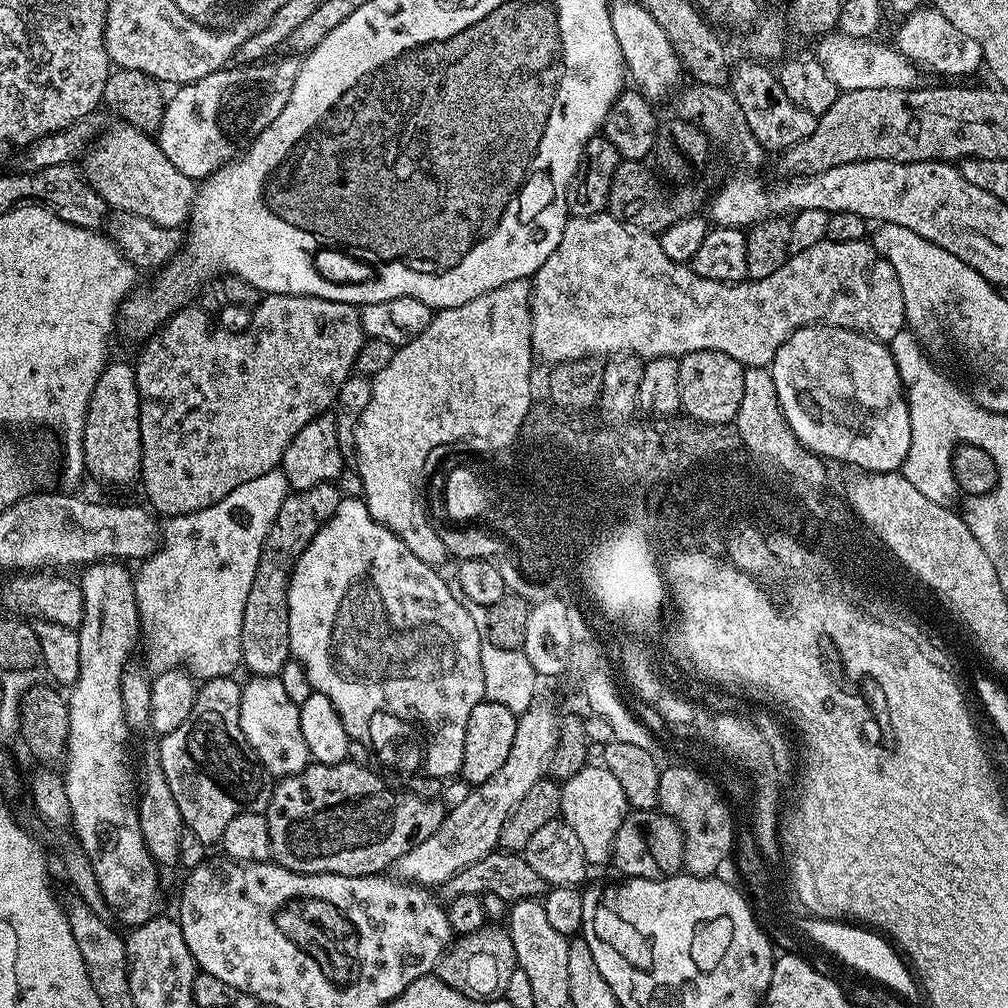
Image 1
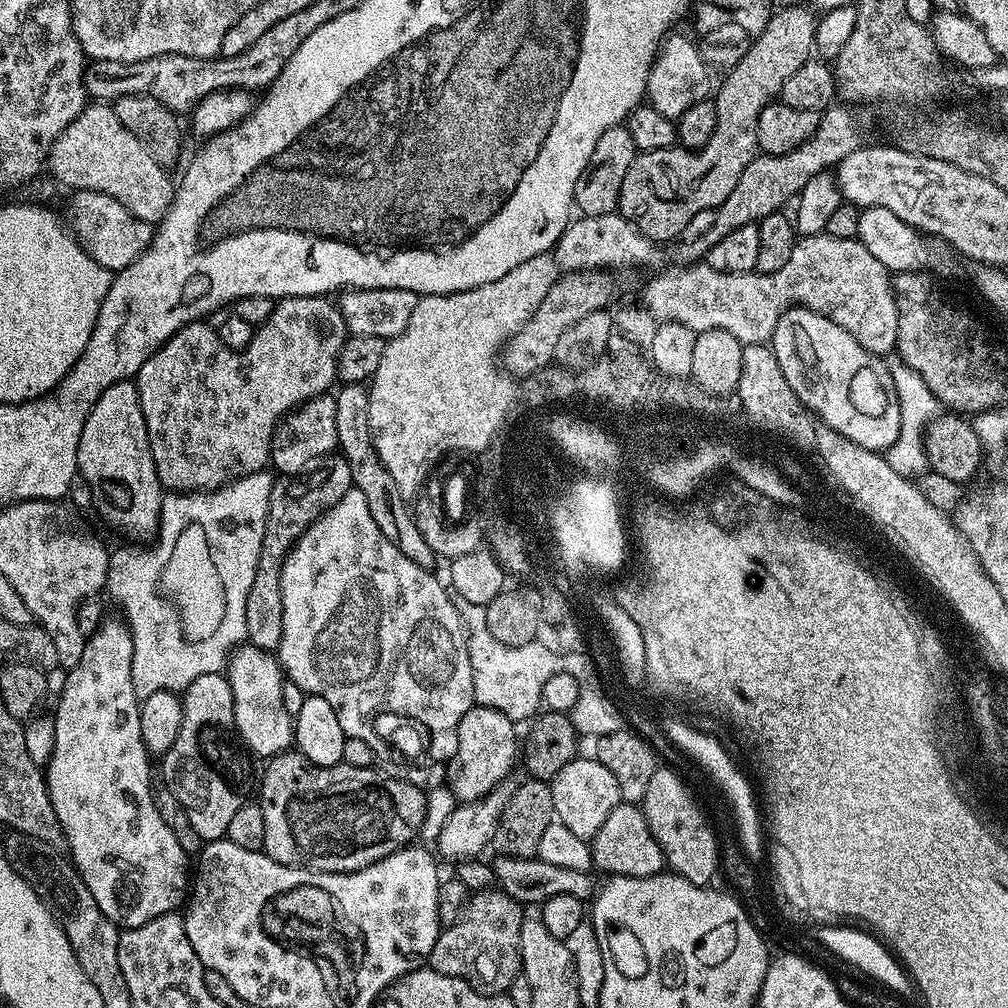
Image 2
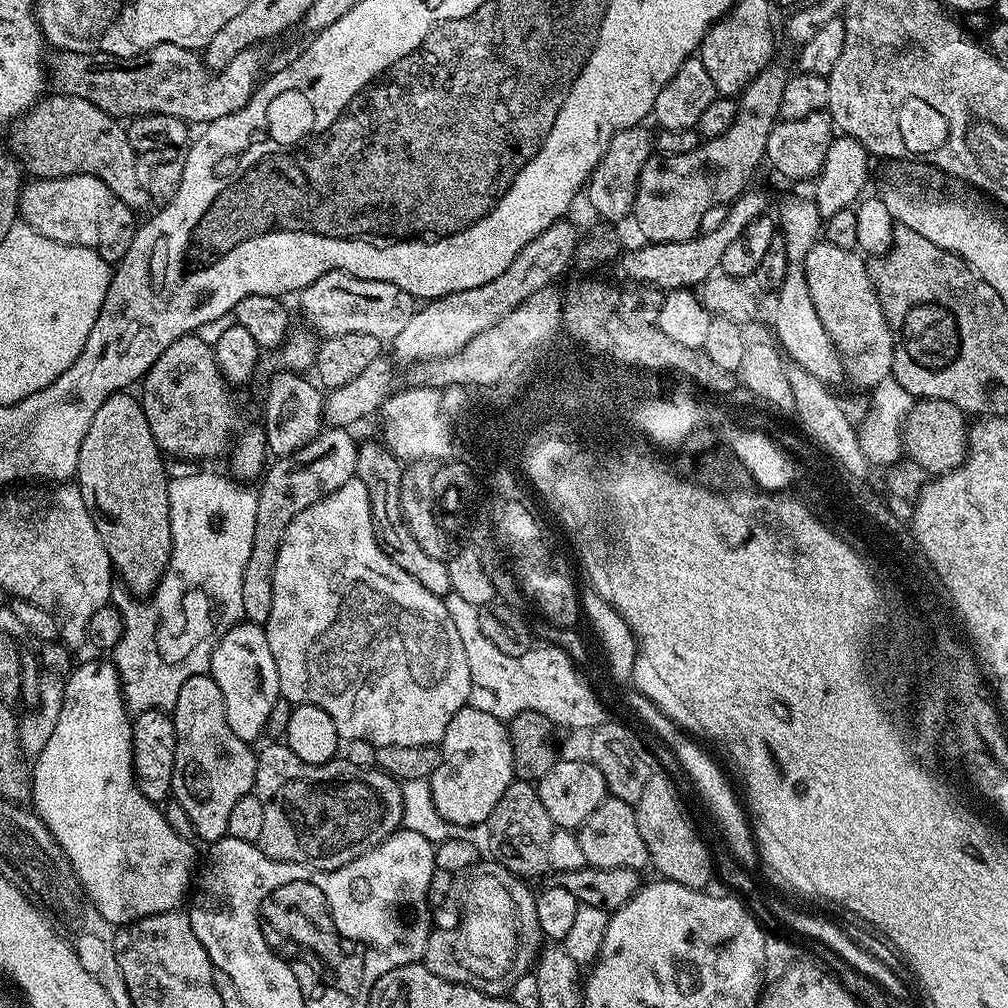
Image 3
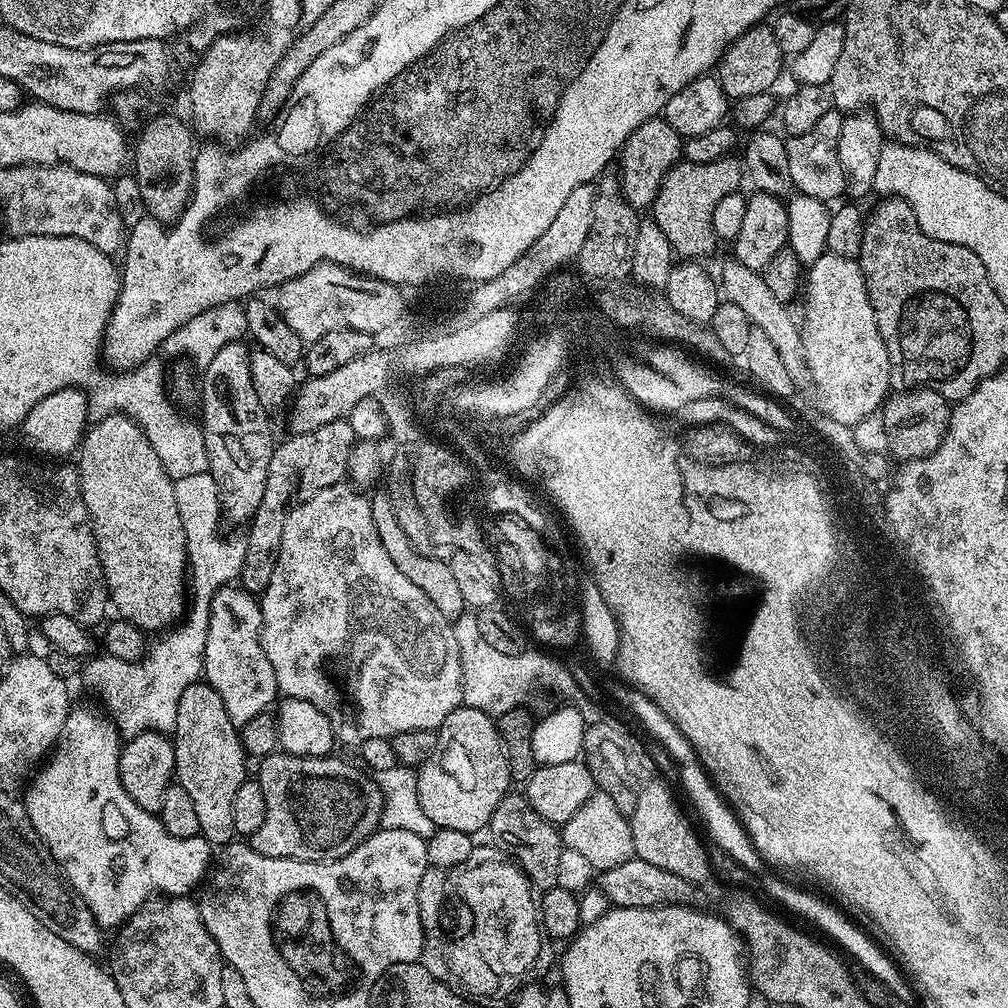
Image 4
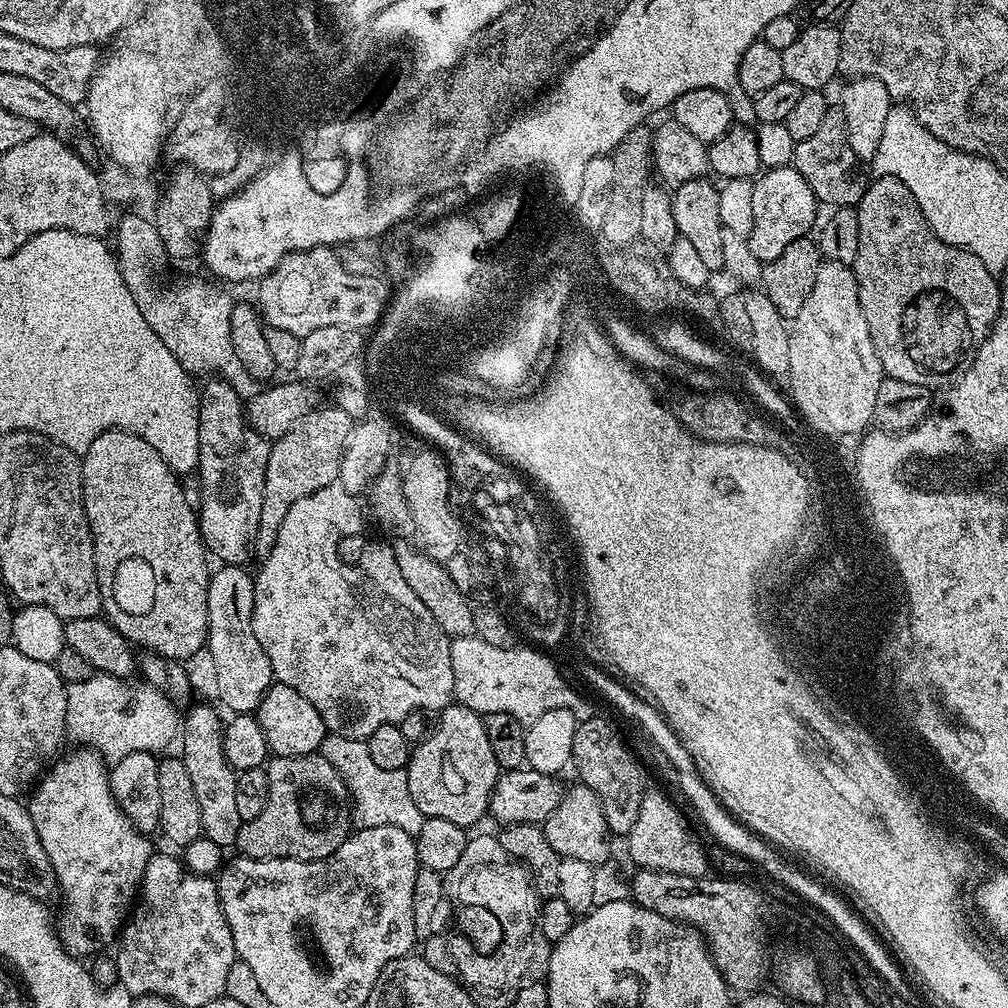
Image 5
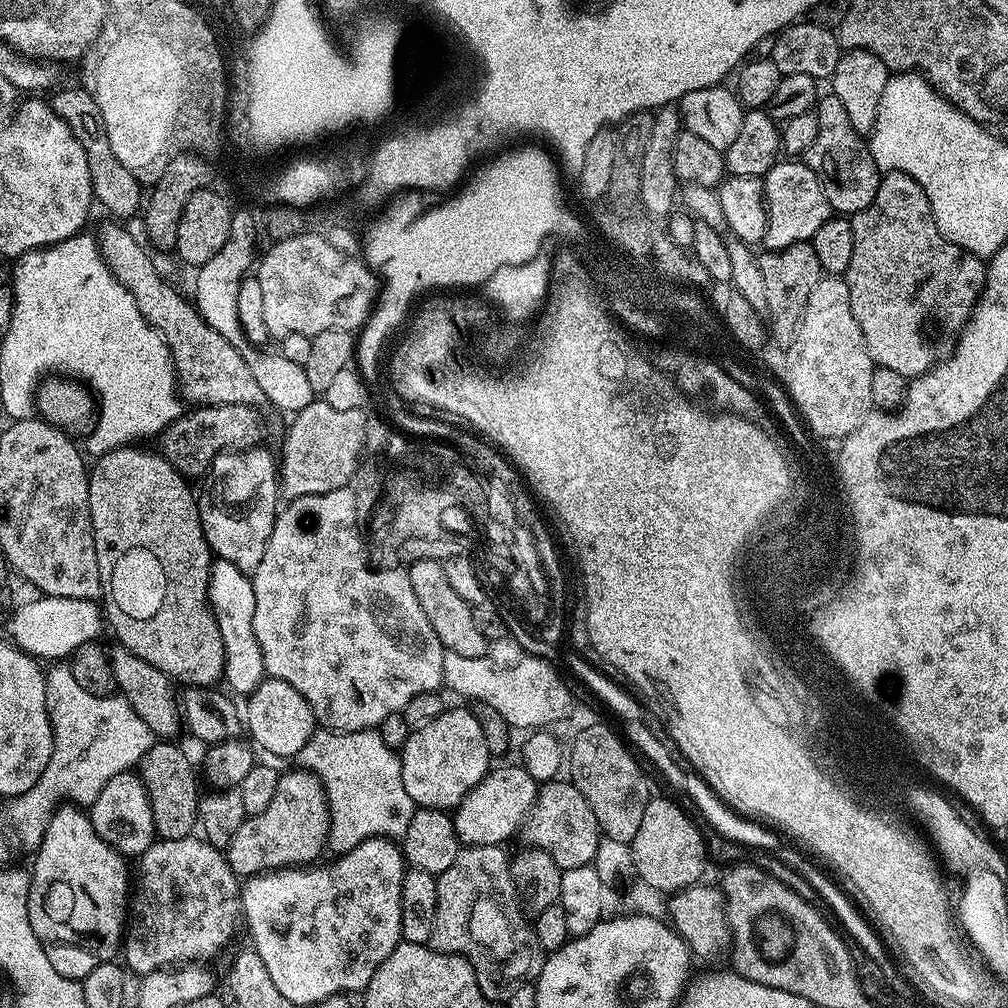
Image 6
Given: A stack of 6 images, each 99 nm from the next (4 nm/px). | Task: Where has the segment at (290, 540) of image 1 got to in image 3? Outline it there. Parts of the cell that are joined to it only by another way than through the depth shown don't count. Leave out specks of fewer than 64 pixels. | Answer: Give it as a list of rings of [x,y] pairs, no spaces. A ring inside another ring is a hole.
[[[325,427],[306,446],[292,456],[273,459],[263,473],[264,485],[258,488],[258,522],[254,522],[254,546],[250,546],[250,559],[242,570],[242,610],[249,624],[265,625],[270,618],[270,605],[274,602],[274,562],[286,534],[286,526],[302,510],[314,506],[322,498],[334,494],[338,486],[346,486],[356,475],[358,440],[347,427]]]

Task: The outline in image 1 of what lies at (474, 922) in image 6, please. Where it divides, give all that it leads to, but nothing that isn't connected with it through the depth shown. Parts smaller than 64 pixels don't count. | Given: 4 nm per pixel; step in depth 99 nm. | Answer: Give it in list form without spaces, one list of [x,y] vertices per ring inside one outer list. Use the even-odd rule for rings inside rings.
[[[485,926],[477,932],[456,936],[448,951],[440,957],[434,969],[436,977],[472,1000],[487,1000],[503,989],[510,974],[518,967],[512,940],[503,927]]]

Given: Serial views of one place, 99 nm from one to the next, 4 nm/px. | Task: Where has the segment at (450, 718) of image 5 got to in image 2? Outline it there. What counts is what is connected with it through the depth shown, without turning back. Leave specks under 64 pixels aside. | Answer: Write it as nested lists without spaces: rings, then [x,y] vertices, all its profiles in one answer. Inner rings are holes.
[[[474,706],[466,714],[462,714],[462,722],[458,726],[458,750],[447,761],[446,786],[455,794],[457,801],[467,802],[481,800],[490,790],[494,790],[500,784],[509,779],[512,766],[518,762],[518,736],[516,740],[517,725],[506,714],[502,714],[493,708],[481,708]]]

